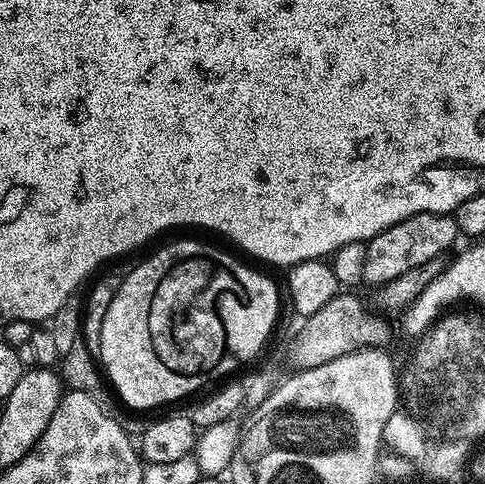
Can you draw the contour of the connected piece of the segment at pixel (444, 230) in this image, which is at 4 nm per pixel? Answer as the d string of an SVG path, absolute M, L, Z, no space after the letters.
M419 213L407 217L365 243L367 265L363 267L363 280L366 284L374 285L395 281L395 277L403 277L407 269L415 269L427 261L442 258L446 254L444 251L456 239L459 239L459 232L452 214Z

